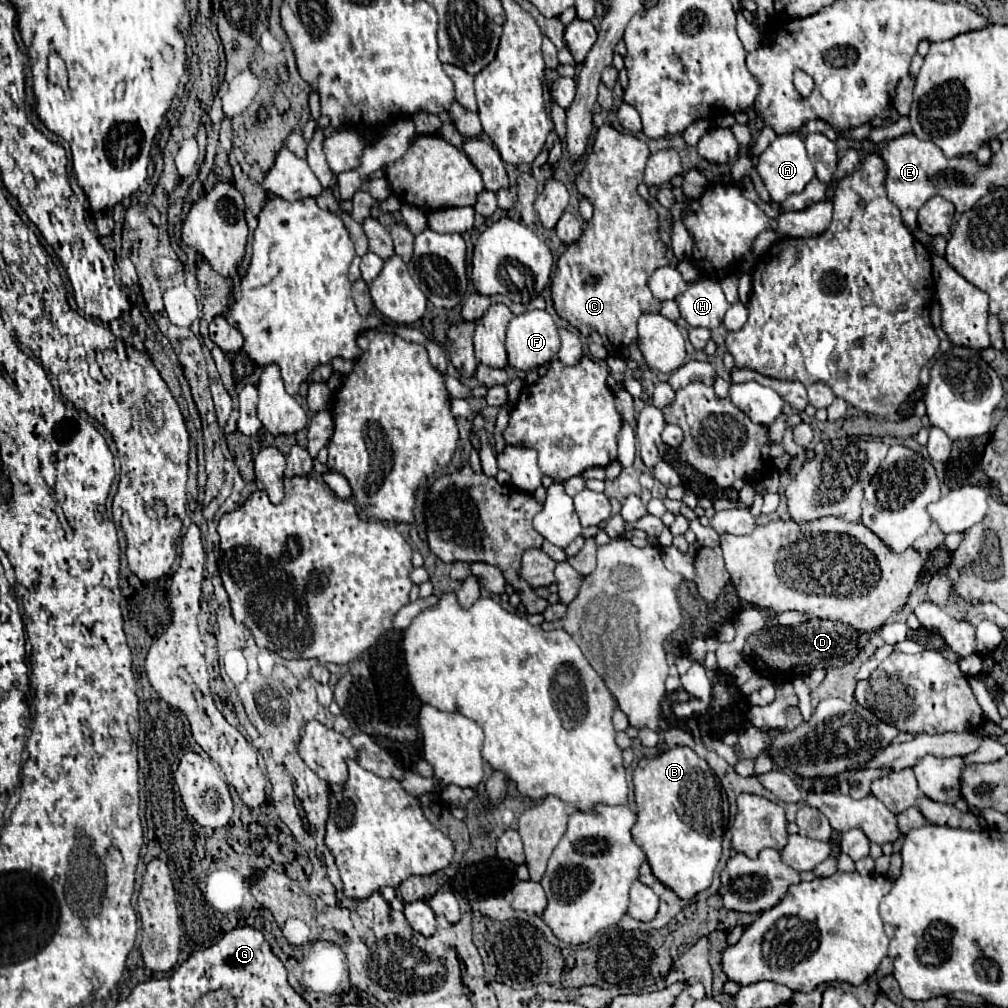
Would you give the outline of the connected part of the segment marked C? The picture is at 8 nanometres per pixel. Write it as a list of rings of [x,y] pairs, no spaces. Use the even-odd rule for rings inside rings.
[[[603,125],[597,129],[593,153],[589,155],[585,169],[577,177],[577,189],[593,203],[595,213],[593,219],[587,223],[581,239],[577,239],[577,243],[571,243],[558,259],[550,285],[551,291],[557,293],[553,295],[553,305],[561,319],[569,321],[569,325],[577,327],[585,337],[597,331],[611,357],[627,359],[629,355],[629,359],[635,359],[641,369],[647,369],[647,365],[637,347],[637,319],[641,313],[657,313],[661,309],[661,301],[649,291],[647,281],[657,267],[669,263],[667,247],[659,237],[657,211],[649,207],[637,193],[637,185],[643,181],[647,159],[649,147],[645,141],[637,139],[631,133],[619,133],[611,125]]]

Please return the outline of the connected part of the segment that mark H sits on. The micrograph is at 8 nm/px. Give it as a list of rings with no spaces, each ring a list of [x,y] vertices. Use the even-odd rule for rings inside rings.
[[[711,279],[693,283],[675,301],[679,303],[681,317],[691,327],[707,327],[707,329],[719,327],[725,311],[731,307],[723,295],[721,285]]]

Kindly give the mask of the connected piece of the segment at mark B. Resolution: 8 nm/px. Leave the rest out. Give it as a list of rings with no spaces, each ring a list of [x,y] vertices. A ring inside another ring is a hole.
[[[685,745],[643,757],[633,773],[637,821],[633,839],[645,851],[653,875],[681,899],[693,899],[711,885],[721,857],[721,839],[729,803],[721,781],[705,759]]]

